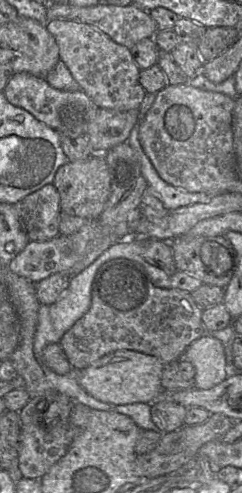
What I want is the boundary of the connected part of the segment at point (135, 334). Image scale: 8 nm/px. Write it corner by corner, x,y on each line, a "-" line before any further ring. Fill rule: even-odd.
115,259
104,263
98,270
93,286
89,310
74,323
60,339
70,365
82,371
100,358
118,350
134,350
160,359
164,364
178,362
188,346
207,331
202,322
202,311
191,293
153,285
142,265
127,259

